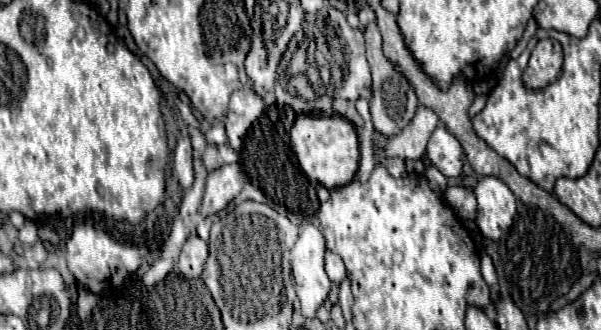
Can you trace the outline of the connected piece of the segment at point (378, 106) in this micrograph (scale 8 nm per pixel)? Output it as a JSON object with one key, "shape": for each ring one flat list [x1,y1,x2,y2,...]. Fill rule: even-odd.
{"shape":[[371,21,367,25,363,35,365,35,365,45,367,45,367,59,369,59,369,65,371,65,371,71,373,71,373,99,369,101,371,115,373,115,373,125,379,133,385,133,387,137,393,137,393,135,401,133,401,129,413,119,415,109,419,105,419,99,417,99,415,89,407,81,407,77,401,75,395,69,395,65,385,57,385,53,381,49,381,45,383,45,381,33,379,33,379,27,377,27,375,21]]}

